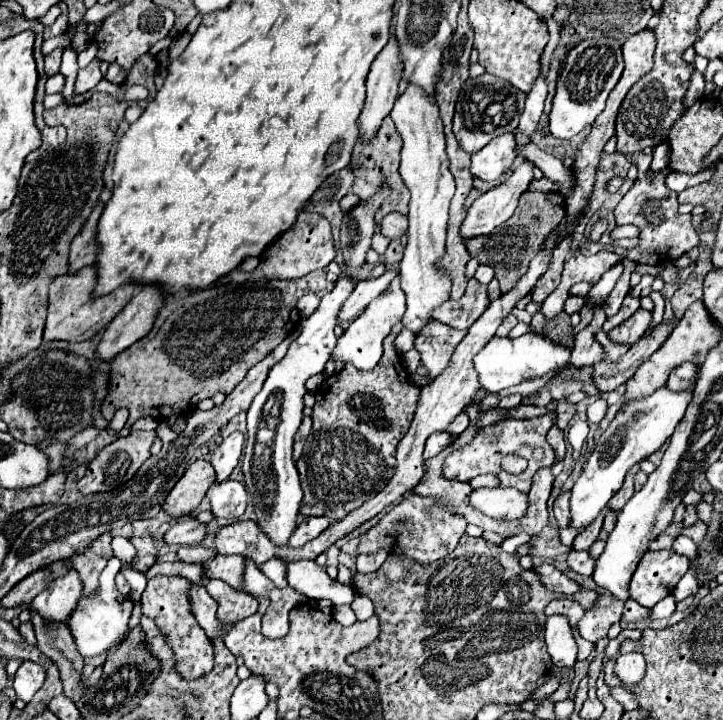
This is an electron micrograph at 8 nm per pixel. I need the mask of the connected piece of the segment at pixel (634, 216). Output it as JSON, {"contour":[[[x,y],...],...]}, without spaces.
{"contour":[[[641,177],[635,181],[635,185],[623,195],[619,205],[615,207],[615,221],[627,221],[631,225],[637,225],[641,235],[639,235],[639,245],[635,249],[617,249],[617,253],[637,265],[663,265],[677,261],[681,255],[685,255],[689,249],[693,249],[699,243],[699,235],[691,225],[691,215],[679,215],[677,213],[679,201],[677,193],[667,189],[663,177],[647,179]]]}

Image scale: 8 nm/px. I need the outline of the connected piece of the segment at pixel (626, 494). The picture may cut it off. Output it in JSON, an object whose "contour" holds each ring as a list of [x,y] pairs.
{"contour":[[[637,463],[629,473],[627,473],[627,477],[625,477],[625,483],[623,483],[623,489],[619,489],[617,493],[615,493],[615,497],[609,501],[609,509],[615,509],[615,511],[619,511],[629,499],[631,499],[631,495],[633,495],[633,479],[635,479],[635,475],[641,471],[641,465]]]}

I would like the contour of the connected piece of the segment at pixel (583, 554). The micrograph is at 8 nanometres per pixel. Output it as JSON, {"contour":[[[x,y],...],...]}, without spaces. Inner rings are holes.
{"contour":[[[569,551],[569,559],[567,559],[567,563],[569,563],[569,567],[573,569],[573,571],[577,571],[579,575],[585,575],[585,577],[591,577],[593,575],[593,571],[595,571],[595,557],[591,557],[591,553],[587,553],[587,551]]]}

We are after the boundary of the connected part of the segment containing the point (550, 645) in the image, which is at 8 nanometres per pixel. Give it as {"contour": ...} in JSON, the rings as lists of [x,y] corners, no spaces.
{"contour":[[[551,615],[545,623],[545,643],[549,655],[559,667],[573,667],[577,661],[577,643],[573,639],[573,627],[565,615]]]}

